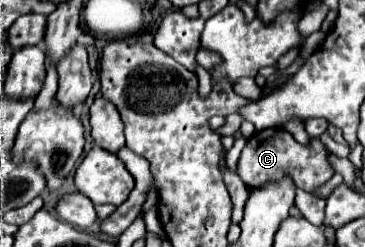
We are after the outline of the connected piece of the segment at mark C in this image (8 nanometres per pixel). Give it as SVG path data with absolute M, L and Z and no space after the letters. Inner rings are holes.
M281 127L257 131L245 145L239 163L237 163L237 175L243 179L245 185L259 187L271 181L279 181L281 177L291 177L293 183L303 191L315 191L319 185L323 185L331 175L333 169L327 161L327 149L319 139L311 139L309 147L299 145L293 135Z

